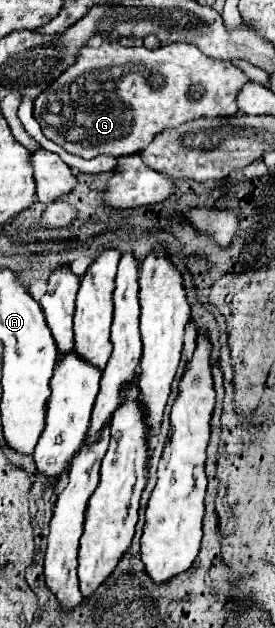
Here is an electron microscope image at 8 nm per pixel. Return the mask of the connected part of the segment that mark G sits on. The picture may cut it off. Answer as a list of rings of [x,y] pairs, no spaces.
[[[102,42],[98,48],[92,48],[92,46],[84,46],[78,56],[76,56],[76,62],[72,66],[68,66],[36,100],[34,100],[34,118],[38,120],[44,136],[48,140],[52,140],[54,144],[62,146],[66,152],[70,154],[76,154],[76,156],[82,156],[86,160],[90,158],[96,158],[100,154],[108,154],[108,156],[128,156],[128,154],[138,154],[142,152],[148,142],[162,130],[166,128],[174,128],[174,126],[180,126],[184,122],[190,122],[190,120],[196,120],[196,118],[204,118],[204,116],[234,116],[238,114],[238,104],[236,104],[236,96],[238,92],[242,90],[242,86],[246,82],[252,82],[240,68],[236,68],[232,62],[226,62],[226,60],[214,60],[214,58],[208,58],[204,52],[198,50],[198,46],[192,46],[192,44],[186,44],[186,42],[174,42],[174,44],[166,44],[166,46],[160,46],[156,50],[150,50],[146,46],[140,46],[140,48],[124,48],[120,44],[110,44],[110,42]]]

